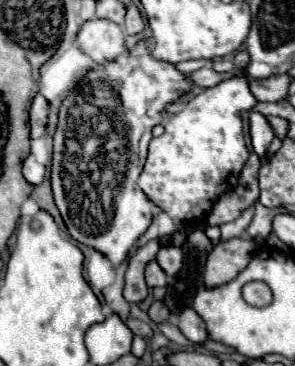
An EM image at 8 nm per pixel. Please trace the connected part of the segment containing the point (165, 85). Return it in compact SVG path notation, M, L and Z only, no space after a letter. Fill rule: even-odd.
M142 39L120 59L90 69L62 101L58 127L54 133L54 159L50 175L54 201L70 235L82 245L104 253L114 265L120 265L126 259L128 251L150 227L152 219L162 213L158 205L148 201L148 195L138 187L136 181L148 157L148 143L152 139L154 125L162 123L166 107L178 101L192 87L194 85L188 85L188 73L180 71L172 63L154 59L152 41Z

